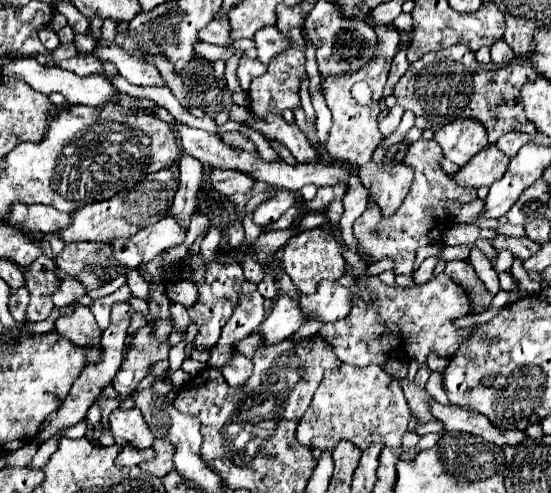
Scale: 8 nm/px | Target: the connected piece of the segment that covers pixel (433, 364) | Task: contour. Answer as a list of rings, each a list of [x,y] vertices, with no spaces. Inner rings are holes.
[[[430,352],[428,354],[428,368],[430,370],[438,370],[438,372],[444,372],[446,370],[446,366],[448,366],[448,360],[446,358],[442,358],[442,356],[438,356],[436,352]]]

